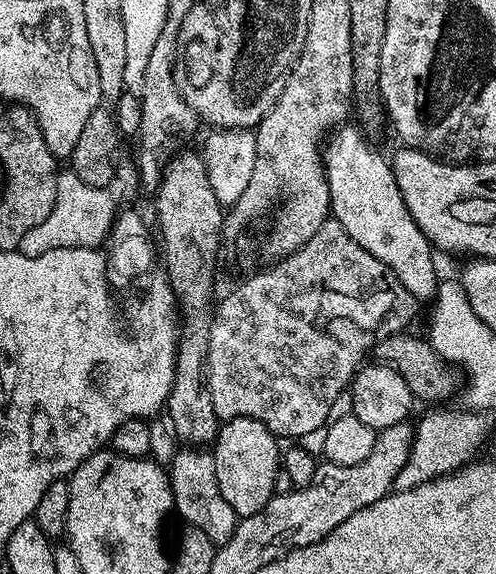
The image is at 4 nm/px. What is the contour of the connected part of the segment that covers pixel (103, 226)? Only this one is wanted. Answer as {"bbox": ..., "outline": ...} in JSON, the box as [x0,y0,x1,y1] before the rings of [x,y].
{"bbox":[17,170,114,258],"outline":[[[73,170],[61,172],[57,179],[56,203],[52,211],[43,223],[32,227],[32,230],[24,235],[18,244],[17,252],[29,258],[39,258],[52,250],[99,248],[107,240],[114,225],[114,199],[110,192],[107,188],[89,186],[76,176]]]}

